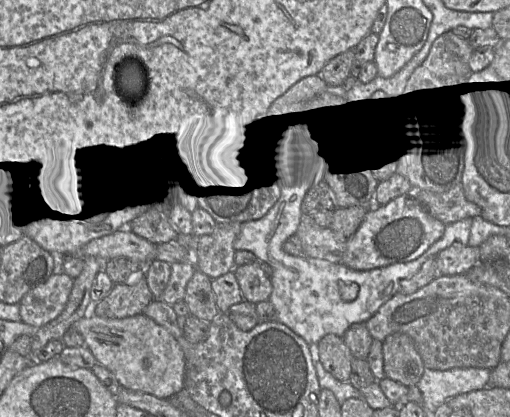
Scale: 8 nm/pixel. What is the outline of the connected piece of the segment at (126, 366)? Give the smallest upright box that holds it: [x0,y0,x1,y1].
[72,313,185,399]

